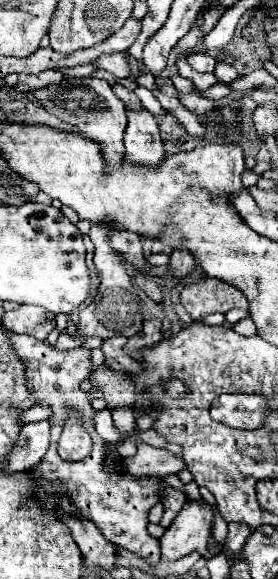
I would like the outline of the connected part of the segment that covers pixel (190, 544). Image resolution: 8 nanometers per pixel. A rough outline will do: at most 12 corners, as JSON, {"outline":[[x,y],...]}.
{"outline":[[186,501],[160,537],[162,561],[206,551],[214,515]]}

